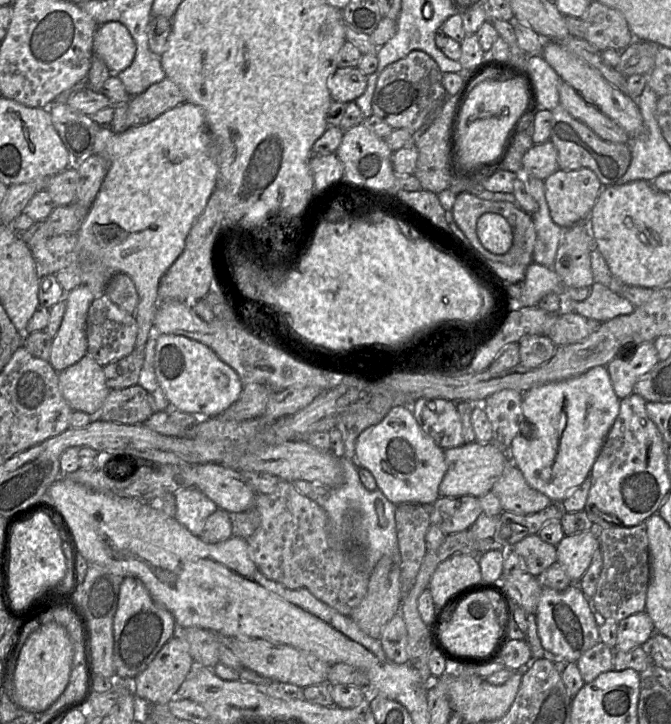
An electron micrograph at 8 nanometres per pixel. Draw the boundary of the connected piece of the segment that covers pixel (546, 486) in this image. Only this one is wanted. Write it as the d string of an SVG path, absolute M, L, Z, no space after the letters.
M596 366L580 376L536 386L523 393L522 412L530 426L526 436L519 433L511 443L509 458L533 489L561 503L590 475L591 469L619 415L620 399L616 395L606 366Z

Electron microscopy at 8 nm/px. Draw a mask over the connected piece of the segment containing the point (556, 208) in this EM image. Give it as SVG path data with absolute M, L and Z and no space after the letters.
M588 168L558 169L544 184L550 216L563 229L587 221L603 188L597 175Z

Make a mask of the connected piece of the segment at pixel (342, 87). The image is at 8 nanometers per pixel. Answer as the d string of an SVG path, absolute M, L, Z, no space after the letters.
M358 67L337 68L327 79L333 101L350 103L360 97L367 87L368 77Z

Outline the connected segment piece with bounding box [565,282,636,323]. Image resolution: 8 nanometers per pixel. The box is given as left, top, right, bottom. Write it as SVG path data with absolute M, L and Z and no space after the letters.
M594 282L587 299L575 304L567 304L565 309L571 309L581 316L603 323L621 315L631 314L635 308L620 294L601 283Z

